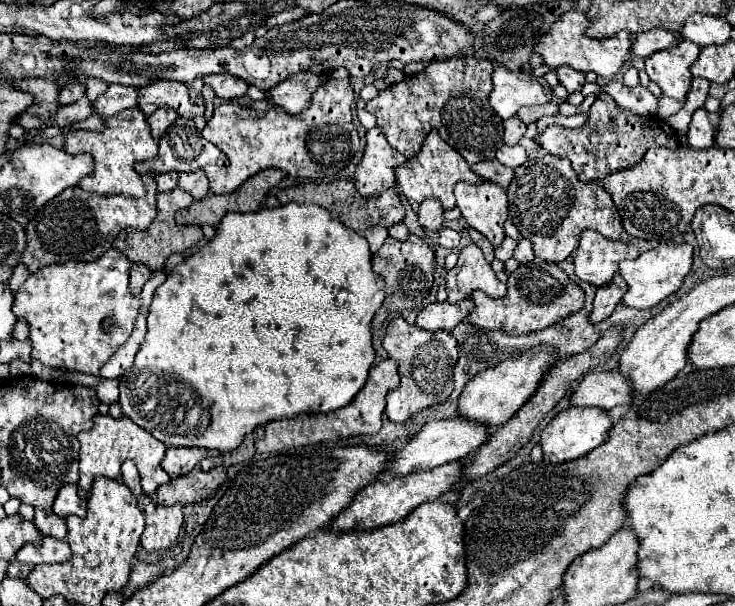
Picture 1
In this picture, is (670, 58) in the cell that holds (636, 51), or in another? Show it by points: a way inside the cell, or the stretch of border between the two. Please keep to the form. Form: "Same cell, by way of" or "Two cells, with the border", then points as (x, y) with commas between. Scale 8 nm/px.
Two cells, with the border (645, 60), (657, 51), (664, 51), (672, 47), (682, 38)

